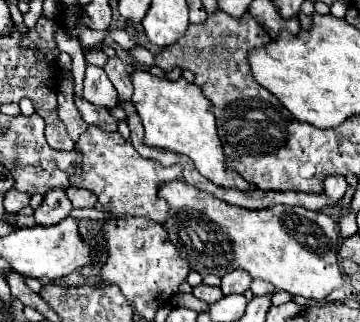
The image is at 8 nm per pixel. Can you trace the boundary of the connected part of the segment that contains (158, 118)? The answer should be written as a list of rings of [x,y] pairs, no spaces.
[[[134,70],[132,84],[134,84],[132,102],[136,104],[138,116],[142,118],[146,130],[144,136],[146,146],[156,146],[170,152],[186,154],[194,162],[196,170],[208,180],[212,180],[216,186],[238,188],[242,192],[250,190],[250,184],[240,174],[226,170],[228,166],[216,132],[216,118],[210,110],[212,104],[208,104],[208,100],[204,98],[204,94],[196,84],[190,84],[184,78],[170,82],[166,78],[156,78],[146,70]]]

